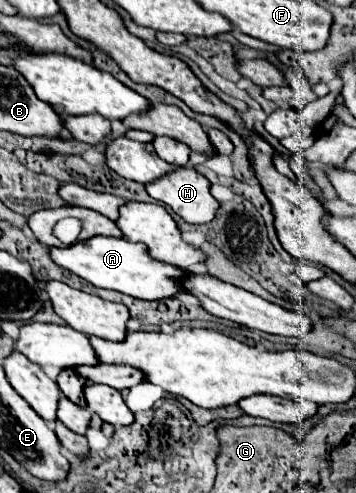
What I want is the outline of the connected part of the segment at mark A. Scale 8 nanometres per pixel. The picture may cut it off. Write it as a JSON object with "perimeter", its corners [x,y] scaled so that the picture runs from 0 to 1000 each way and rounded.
{"perimeter":[[[261,479],[228,491],[211,491],[188,503],[138,503],[143,527],[194,552],[228,560],[233,568],[278,580],[362,596],[374,604],[402,609],[458,609],[486,600],[508,580],[497,564],[508,564],[508,548],[469,531],[430,527],[402,495],[374,495],[346,483],[301,483],[301,479]]]}

